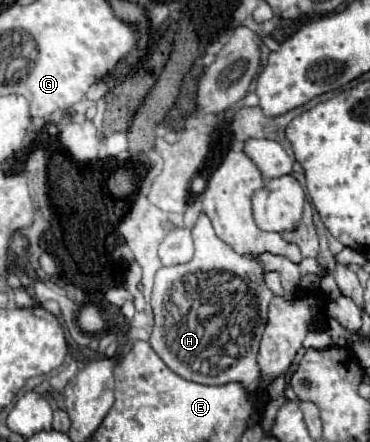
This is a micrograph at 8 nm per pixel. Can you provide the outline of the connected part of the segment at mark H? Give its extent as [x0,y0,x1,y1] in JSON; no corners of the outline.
[150,214,330,390]

